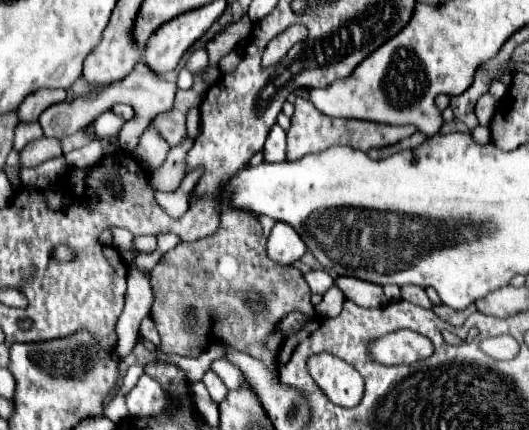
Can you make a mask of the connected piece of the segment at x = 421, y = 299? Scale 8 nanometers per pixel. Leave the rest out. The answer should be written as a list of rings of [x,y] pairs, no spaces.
[[[404,285],[404,287],[400,287],[400,291],[402,291],[402,299],[404,301],[410,301],[410,303],[420,305],[424,309],[432,307],[432,303],[430,303],[430,299],[428,299],[428,295],[426,295],[426,291],[422,287],[418,287],[418,285]]]

